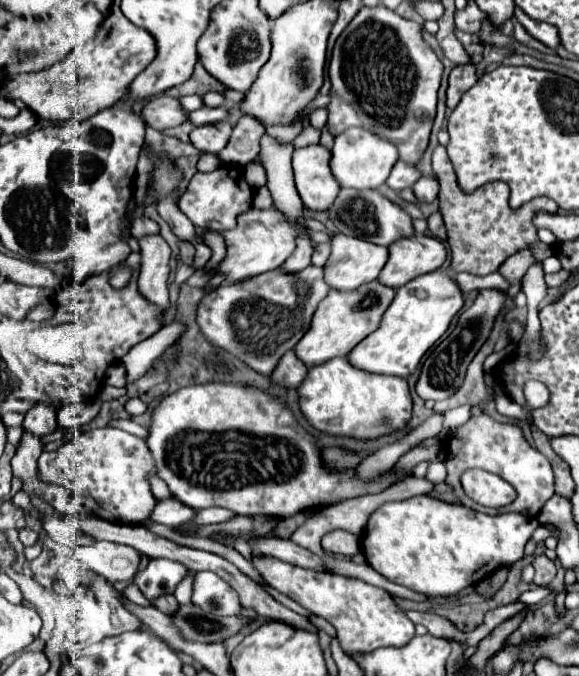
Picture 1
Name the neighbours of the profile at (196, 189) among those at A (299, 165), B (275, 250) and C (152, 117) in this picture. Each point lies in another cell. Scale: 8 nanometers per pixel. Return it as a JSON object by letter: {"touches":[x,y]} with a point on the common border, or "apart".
{"A":"apart","B":{"touches":[236,220]},"C":"apart"}

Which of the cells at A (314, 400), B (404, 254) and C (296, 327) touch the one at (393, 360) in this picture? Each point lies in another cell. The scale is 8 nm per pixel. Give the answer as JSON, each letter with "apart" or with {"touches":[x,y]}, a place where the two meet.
{"A":{"touches":[371,372]},"B":{"touches":[417,277]},"C":"apart"}

